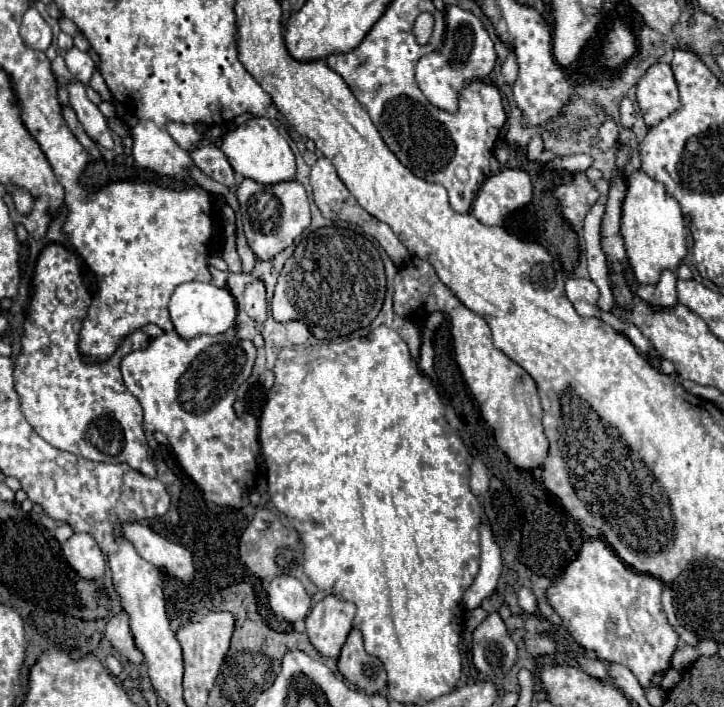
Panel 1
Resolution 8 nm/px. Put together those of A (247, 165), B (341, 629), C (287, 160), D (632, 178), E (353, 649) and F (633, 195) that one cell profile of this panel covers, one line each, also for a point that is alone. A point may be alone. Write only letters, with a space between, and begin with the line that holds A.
A C
B
D F
E

